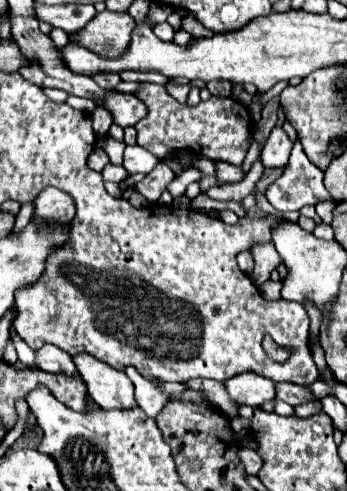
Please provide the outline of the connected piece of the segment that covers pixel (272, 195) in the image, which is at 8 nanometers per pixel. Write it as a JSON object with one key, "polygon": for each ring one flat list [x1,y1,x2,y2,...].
{"polygon":[[297,138,283,174,266,188,264,194,278,212,300,210,306,204,330,198,322,184,322,176,324,174,318,172,318,168,304,154]]}

